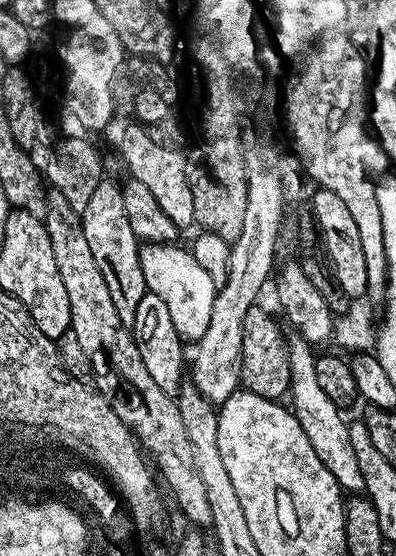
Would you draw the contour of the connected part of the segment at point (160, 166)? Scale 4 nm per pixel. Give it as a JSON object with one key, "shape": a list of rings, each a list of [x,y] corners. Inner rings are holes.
{"shape":[[[129,125],[121,133],[121,157],[125,160],[128,176],[139,179],[139,183],[151,191],[155,203],[163,210],[163,215],[175,223],[178,230],[185,231],[194,224],[195,202],[191,199],[191,187],[185,170],[185,157],[178,150],[155,143],[152,132],[141,125]]]}

